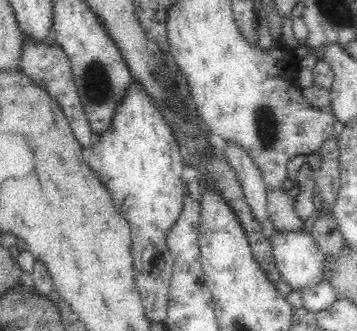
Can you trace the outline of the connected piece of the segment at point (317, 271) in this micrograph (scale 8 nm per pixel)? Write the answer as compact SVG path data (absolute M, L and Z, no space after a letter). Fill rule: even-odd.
M303 229L287 231L286 233L275 230L275 234L270 238L270 243L280 279L291 286L291 291L298 292L299 289L318 285L324 280L326 258L317 248L317 243L315 243L311 234Z

